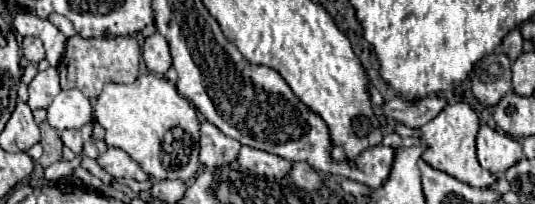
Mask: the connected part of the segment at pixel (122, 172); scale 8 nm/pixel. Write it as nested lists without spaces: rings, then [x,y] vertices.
[[[108,148],[96,160],[114,178],[132,178],[138,182],[148,180],[148,174],[144,174],[142,168],[134,160],[130,160],[130,156],[120,148]]]

